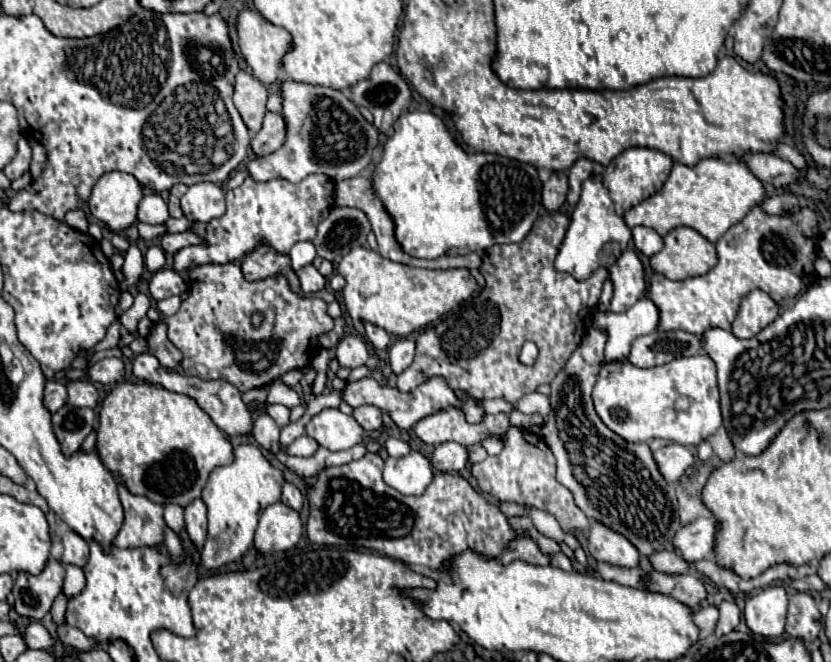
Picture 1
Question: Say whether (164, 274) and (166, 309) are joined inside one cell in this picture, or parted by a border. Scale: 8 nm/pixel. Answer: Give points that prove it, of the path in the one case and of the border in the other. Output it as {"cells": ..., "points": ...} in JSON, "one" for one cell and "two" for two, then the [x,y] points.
{"cells":"two","points":[[157,302],[172,296],[183,297]]}

